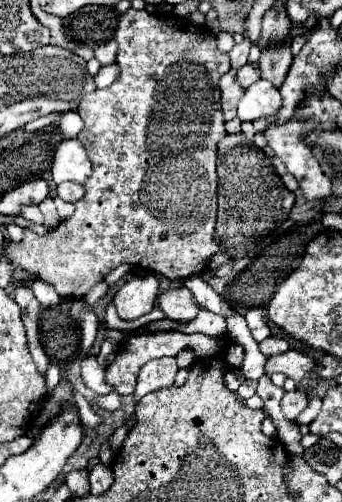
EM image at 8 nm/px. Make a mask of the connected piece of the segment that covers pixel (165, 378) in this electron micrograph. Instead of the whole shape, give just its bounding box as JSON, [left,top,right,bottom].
[134,358,178,402]

